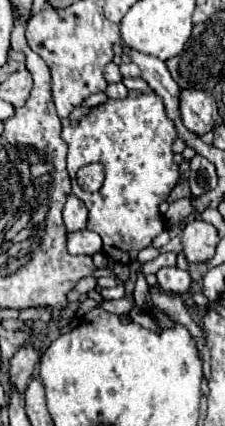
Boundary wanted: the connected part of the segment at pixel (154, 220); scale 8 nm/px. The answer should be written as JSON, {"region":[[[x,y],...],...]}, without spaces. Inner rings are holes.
{"region":[[[141,93],[137,97],[127,97],[121,101],[109,99],[107,103],[91,107],[89,113],[77,125],[63,127],[61,137],[69,145],[67,171],[69,171],[69,177],[73,183],[73,193],[89,209],[87,229],[99,233],[99,237],[103,239],[103,253],[109,259],[129,265],[131,257],[137,257],[137,253],[141,249],[149,247],[153,243],[153,239],[165,231],[167,223],[159,211],[159,205],[163,203],[167,193],[171,193],[171,189],[179,181],[179,165],[173,161],[173,151],[171,151],[171,145],[177,139],[177,131],[175,131],[175,125],[171,123],[171,119],[167,119],[163,99],[159,99],[159,95],[155,95],[155,93]],[[95,161],[101,161],[105,165],[105,181],[97,193],[87,193],[77,185],[75,175],[77,175],[79,167],[95,163]]]}

